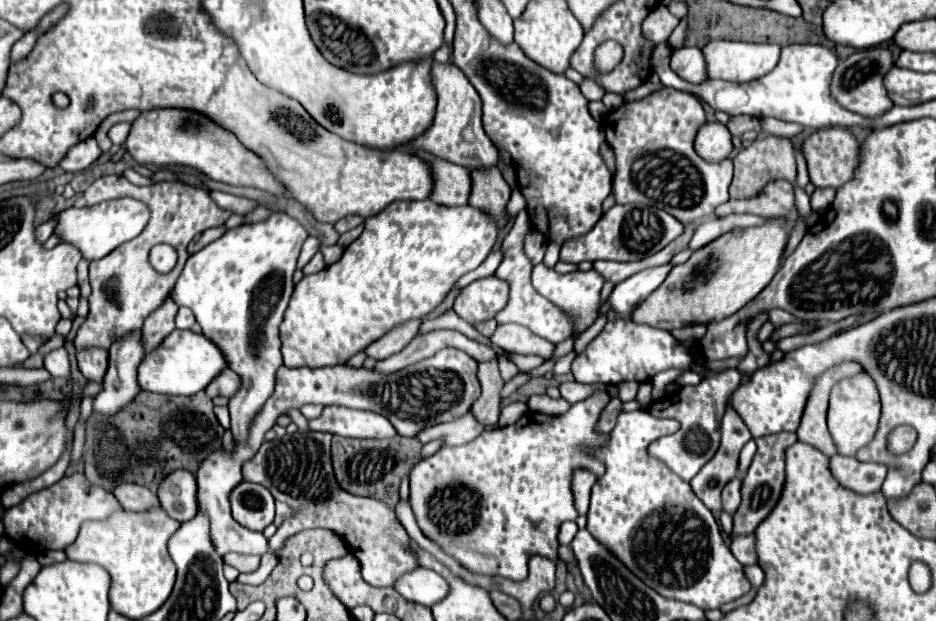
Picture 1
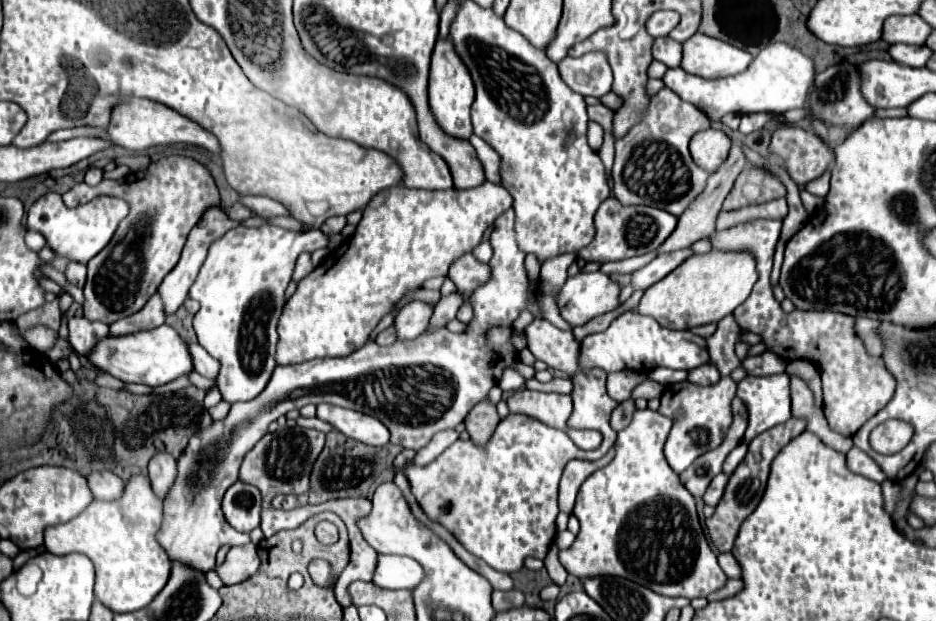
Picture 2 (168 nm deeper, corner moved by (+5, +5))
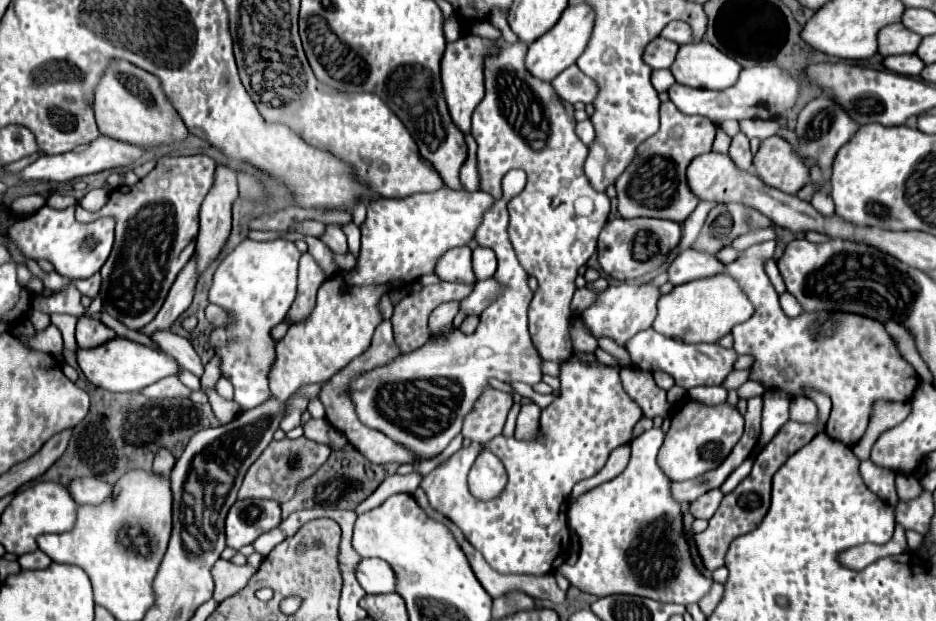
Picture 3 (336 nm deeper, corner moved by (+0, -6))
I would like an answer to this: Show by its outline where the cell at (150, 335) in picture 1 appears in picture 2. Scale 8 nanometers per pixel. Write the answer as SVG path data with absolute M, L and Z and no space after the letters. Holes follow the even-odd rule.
M213 207L213 209L209 209L209 211L201 217L201 221L191 229L191 233L189 233L189 237L187 237L187 243L185 243L185 247L183 247L183 253L181 253L179 263L175 265L175 269L173 269L173 271L163 279L163 283L159 285L159 295L161 295L161 301L163 301L165 315L173 315L173 313L183 305L183 301L187 299L189 287L191 287L191 283L195 281L195 277L197 277L197 273L199 273L199 267L203 265L203 261L205 261L205 257L207 257L209 245L211 245L215 239L219 239L221 235L225 235L225 231L229 231L229 229L233 229L239 224L239 222L229 219L221 209Z

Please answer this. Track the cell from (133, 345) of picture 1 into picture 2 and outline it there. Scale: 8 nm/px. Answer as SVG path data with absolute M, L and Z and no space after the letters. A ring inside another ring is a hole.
M153 295L147 305L143 307L143 311L137 311L135 315L127 317L127 319L119 319L109 327L109 335L111 337L123 337L123 335L131 335L131 333L139 333L139 331L147 331L147 329L155 329L159 325L165 323L165 313L163 313L163 303L159 299L159 295Z

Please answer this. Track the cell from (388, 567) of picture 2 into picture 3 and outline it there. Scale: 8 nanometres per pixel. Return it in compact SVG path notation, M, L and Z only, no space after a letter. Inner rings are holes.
M368 558L358 562L356 580L366 594L388 594L396 588L396 576L392 568L380 558Z

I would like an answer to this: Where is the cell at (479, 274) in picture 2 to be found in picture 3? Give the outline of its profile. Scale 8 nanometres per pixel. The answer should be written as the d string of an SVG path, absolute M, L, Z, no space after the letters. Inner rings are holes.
M460 246L444 252L444 258L436 262L434 274L448 282L474 282L476 276L472 272L472 250L468 246Z

